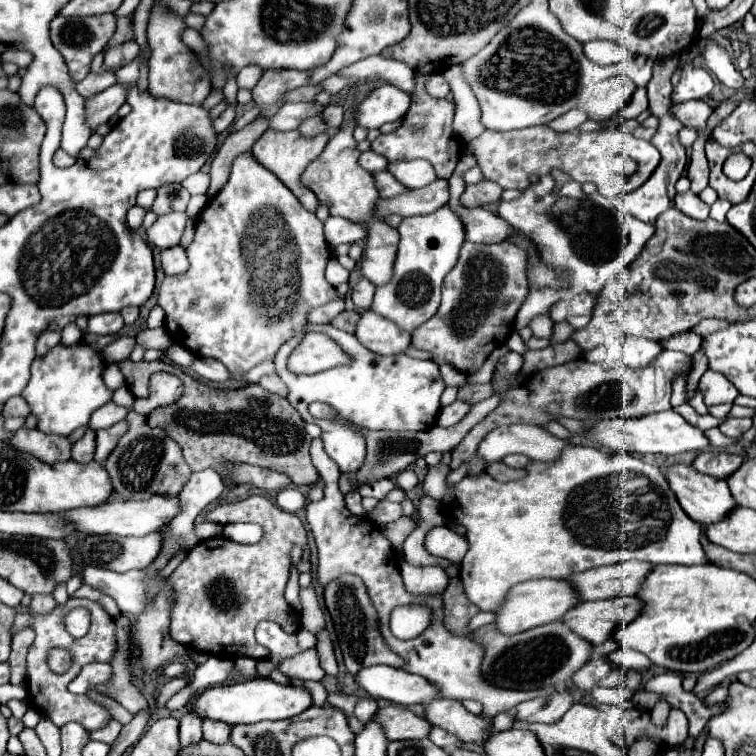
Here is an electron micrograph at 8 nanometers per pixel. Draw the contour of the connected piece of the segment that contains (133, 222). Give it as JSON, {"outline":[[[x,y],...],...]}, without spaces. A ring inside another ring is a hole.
{"outline":[[[133,206],[131,210],[129,210],[129,214],[127,214],[127,224],[129,224],[129,228],[131,230],[137,230],[139,226],[141,226],[141,222],[143,222],[143,216],[147,214],[147,210],[145,208],[139,208],[139,206]]]}

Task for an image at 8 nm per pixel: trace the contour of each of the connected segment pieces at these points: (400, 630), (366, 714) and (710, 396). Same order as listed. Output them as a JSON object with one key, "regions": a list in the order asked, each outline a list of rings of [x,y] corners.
{"regions":[[[[409,604],[409,606],[397,606],[391,614],[391,632],[395,638],[407,640],[407,638],[417,638],[425,626],[431,622],[431,612],[429,606],[421,604]]],[[[365,696],[363,700],[359,700],[359,702],[357,702],[353,716],[355,716],[361,724],[367,724],[367,722],[375,716],[375,712],[377,712],[377,702],[375,702],[373,698]]],[[[707,370],[701,376],[699,390],[701,390],[707,406],[725,404],[725,402],[733,404],[733,400],[739,396],[739,390],[727,378],[723,378],[719,372],[713,372],[713,370]]]]}

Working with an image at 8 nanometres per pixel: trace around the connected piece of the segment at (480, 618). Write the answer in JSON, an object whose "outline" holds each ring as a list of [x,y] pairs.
{"outline":[[[481,612],[481,614],[477,614],[477,616],[473,616],[473,620],[469,622],[469,626],[467,626],[467,630],[471,630],[471,632],[475,632],[477,628],[481,628],[481,626],[485,626],[485,624],[489,624],[489,622],[493,622],[495,620],[495,614],[491,614],[491,612]]]}

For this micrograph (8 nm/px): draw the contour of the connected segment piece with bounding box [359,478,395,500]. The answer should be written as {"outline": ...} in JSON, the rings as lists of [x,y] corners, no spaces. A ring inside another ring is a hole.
{"outline":[[[381,478],[381,480],[377,480],[375,484],[361,486],[361,488],[359,488],[359,494],[361,494],[362,497],[374,497],[383,500],[385,494],[387,494],[389,490],[393,490],[393,488],[395,488],[395,486],[393,486],[393,482],[391,482],[389,478]]]}

